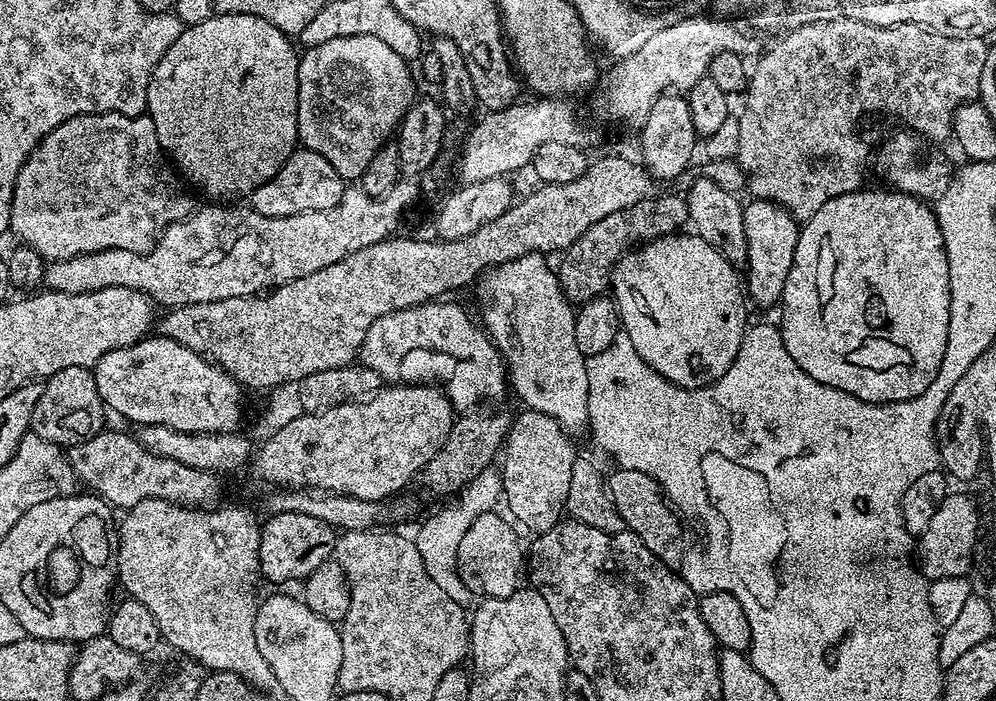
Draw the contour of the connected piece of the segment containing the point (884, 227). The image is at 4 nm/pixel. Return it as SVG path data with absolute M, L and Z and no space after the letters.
M861 190L830 198L814 218L803 221L798 246L794 250L794 266L790 266L790 278L786 278L786 290L778 305L778 327L790 358L794 358L810 378L877 406L918 398L918 394L934 382L934 374L938 374L942 366L942 354L946 354L946 338L950 330L950 266L946 262L946 246L942 242L942 230L936 221L933 205L919 196L908 196L895 190L883 191Z

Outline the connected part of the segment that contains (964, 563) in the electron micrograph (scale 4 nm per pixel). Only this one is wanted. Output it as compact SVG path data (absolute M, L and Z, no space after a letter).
M950 494L934 510L930 526L914 544L914 561L921 575L929 582L938 578L968 576L972 568L972 555L976 552L976 535L980 532L980 516L976 513L976 504L968 496Z

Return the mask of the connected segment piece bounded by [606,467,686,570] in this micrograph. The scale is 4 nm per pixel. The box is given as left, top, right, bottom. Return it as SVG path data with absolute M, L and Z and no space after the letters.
M622 467L613 469L607 475L606 483L615 508L619 512L625 527L639 537L643 545L652 554L673 570L679 569L686 551L686 543L682 538L681 519L675 509L668 503L663 489L656 482L638 470L626 470Z

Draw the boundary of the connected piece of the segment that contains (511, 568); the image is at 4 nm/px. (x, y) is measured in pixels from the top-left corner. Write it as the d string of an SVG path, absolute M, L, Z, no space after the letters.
M497 511L487 512L479 515L462 536L456 564L463 584L477 597L509 597L519 585L518 576L520 574L521 577L522 574L524 548L521 548L517 534L510 526L511 521L506 520Z

